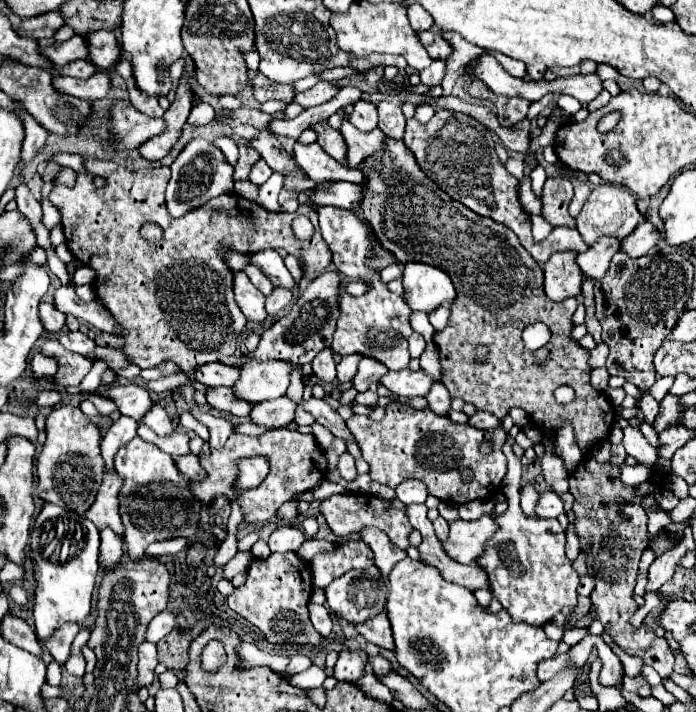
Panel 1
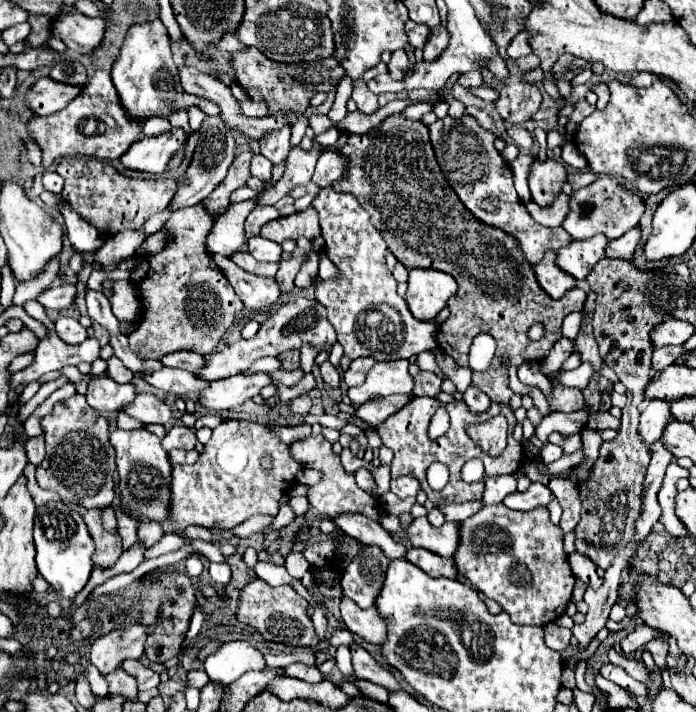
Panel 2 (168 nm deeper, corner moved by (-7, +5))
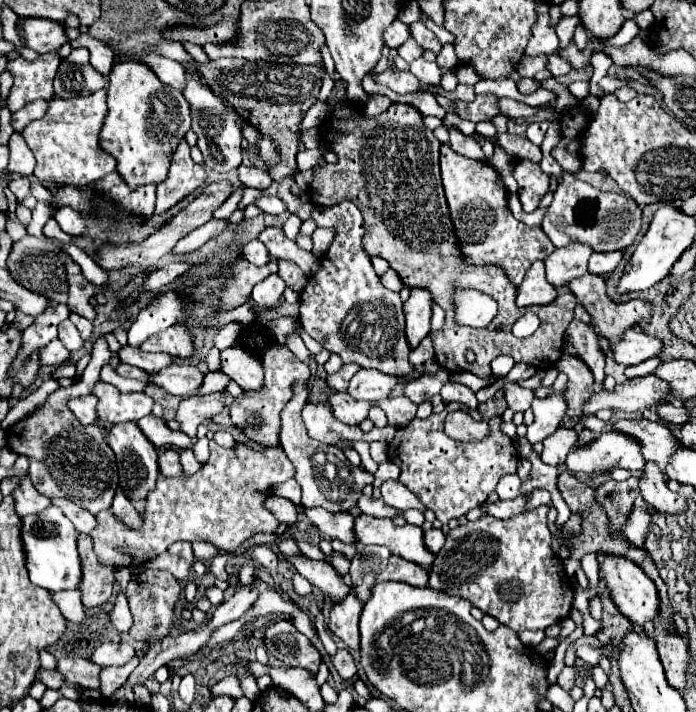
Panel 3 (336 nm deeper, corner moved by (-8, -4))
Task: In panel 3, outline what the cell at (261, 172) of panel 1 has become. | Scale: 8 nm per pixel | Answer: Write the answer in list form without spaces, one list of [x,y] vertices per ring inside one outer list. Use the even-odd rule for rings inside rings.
[[[240,165],[238,167],[238,175],[240,175],[240,181],[244,185],[256,187],[256,189],[266,189],[272,183],[270,173],[264,171],[264,169],[258,169],[258,167],[244,167],[244,165]]]

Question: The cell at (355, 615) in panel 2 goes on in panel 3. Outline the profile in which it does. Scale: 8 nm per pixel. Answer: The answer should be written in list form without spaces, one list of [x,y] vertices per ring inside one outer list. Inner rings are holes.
[[[352,593],[346,597],[344,603],[340,605],[332,605],[330,611],[330,621],[328,627],[330,631],[340,637],[352,651],[360,651],[360,613],[362,613],[362,605],[360,601],[356,601],[356,597],[352,597]]]

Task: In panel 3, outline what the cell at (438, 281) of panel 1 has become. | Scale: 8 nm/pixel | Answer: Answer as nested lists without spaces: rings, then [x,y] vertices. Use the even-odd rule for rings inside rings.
[[[412,287],[410,297],[404,303],[404,315],[406,315],[406,333],[408,343],[412,349],[418,347],[418,343],[430,333],[430,317],[432,317],[432,293],[422,287]]]

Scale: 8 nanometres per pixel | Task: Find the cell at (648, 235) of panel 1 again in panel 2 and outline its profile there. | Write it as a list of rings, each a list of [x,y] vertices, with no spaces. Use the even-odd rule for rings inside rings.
[[[633,228],[633,230],[629,230],[627,234],[623,234],[621,238],[617,238],[617,240],[609,240],[605,256],[607,256],[607,258],[631,260],[633,250],[635,250],[635,246],[639,244],[639,240],[641,240],[641,232],[639,232],[639,228]]]

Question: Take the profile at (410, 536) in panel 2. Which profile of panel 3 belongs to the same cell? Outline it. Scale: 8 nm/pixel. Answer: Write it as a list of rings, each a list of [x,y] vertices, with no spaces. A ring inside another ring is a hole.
[[[360,515],[356,519],[356,539],[364,545],[384,545],[390,549],[392,555],[398,555],[424,567],[430,567],[436,559],[436,555],[424,545],[424,531],[418,525],[396,527],[390,519],[374,519],[368,515]]]

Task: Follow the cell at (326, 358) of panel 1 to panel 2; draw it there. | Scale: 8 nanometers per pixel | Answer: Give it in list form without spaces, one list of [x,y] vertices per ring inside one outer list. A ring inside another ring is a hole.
[[[323,362],[323,364],[321,364],[321,376],[323,376],[323,382],[325,382],[329,388],[337,388],[339,382],[341,382],[337,368],[333,368],[329,362]]]

